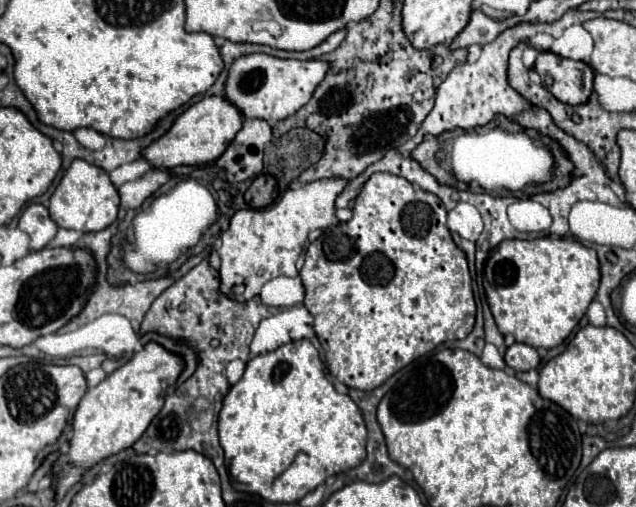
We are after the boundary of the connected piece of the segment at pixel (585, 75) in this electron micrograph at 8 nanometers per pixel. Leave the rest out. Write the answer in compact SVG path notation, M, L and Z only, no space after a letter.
M541 51L535 59L533 69L541 79L545 79L547 75L553 79L547 89L561 103L585 103L593 91L593 69L583 61L559 59L559 55L553 55L551 51Z

